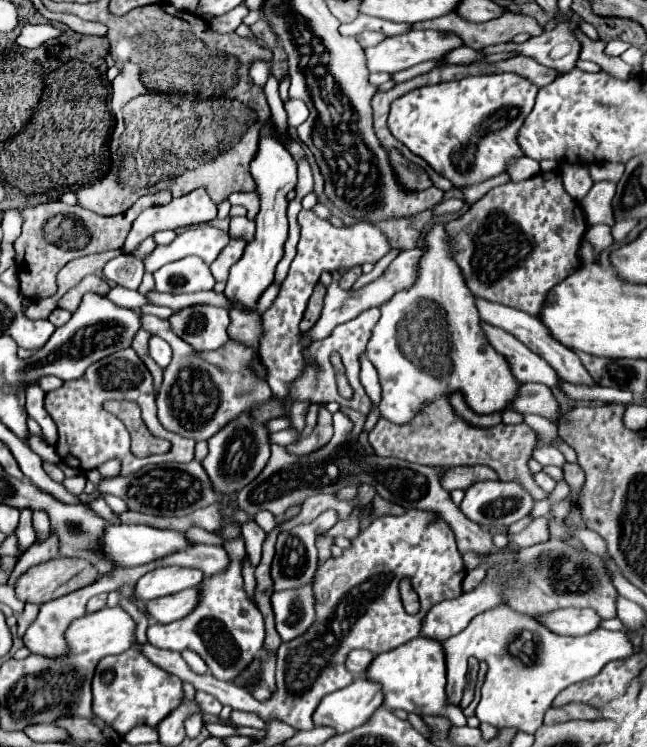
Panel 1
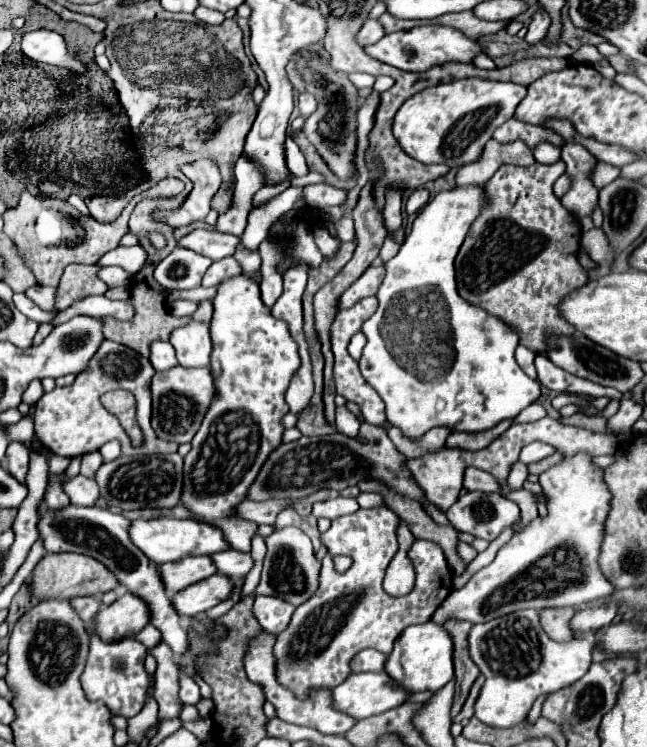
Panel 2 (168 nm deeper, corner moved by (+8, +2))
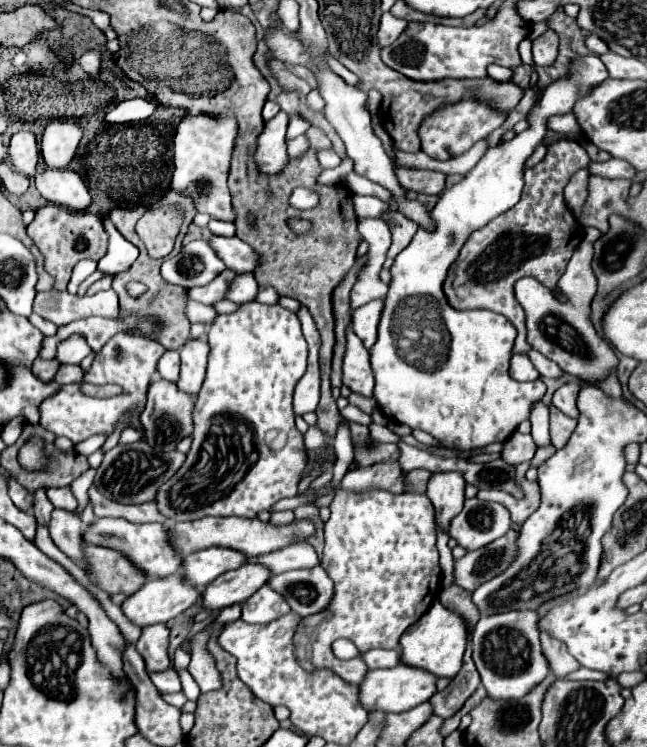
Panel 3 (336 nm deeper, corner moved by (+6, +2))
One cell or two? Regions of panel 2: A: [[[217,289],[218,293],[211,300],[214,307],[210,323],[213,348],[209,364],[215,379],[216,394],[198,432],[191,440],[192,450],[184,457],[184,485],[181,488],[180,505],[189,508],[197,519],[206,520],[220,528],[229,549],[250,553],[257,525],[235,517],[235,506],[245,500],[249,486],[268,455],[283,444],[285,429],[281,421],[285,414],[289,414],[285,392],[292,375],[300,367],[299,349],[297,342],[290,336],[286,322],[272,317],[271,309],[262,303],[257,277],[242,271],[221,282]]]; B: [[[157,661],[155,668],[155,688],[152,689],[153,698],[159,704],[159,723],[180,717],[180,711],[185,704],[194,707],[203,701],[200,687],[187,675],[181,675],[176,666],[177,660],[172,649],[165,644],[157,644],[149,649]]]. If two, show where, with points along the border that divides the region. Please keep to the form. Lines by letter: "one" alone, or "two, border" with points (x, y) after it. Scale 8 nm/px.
A: one
B: two, border (181, 675), (178, 693), (185, 703)

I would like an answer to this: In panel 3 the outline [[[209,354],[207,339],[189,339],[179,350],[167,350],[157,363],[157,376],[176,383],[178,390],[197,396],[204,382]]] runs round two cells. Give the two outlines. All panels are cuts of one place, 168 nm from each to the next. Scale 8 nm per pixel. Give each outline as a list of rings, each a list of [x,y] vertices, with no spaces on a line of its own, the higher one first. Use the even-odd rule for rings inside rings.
[[[189,339],[186,344],[179,349],[181,356],[181,370],[176,386],[178,390],[197,396],[202,382],[204,382],[209,354],[209,345],[207,339]]]
[[[167,350],[157,363],[157,376],[163,380],[178,383],[181,370],[181,356],[179,350]]]

